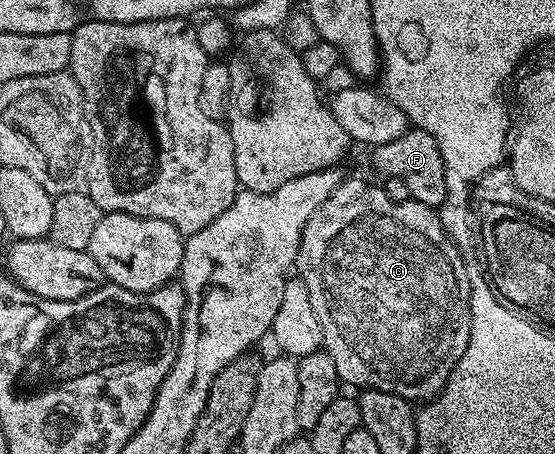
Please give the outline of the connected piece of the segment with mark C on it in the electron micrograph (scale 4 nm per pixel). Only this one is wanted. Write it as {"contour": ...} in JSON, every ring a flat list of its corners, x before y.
{"contour":[[346,178,333,190,331,197,327,197,327,201,323,201,323,205,315,209,311,221,307,221,297,250,295,271,311,293,311,309,315,309,315,317,319,317,319,325,323,329,325,338,323,349,329,354,331,361,335,361,335,369,339,373,342,384,350,383,351,386,357,387,356,389,391,393,410,401,416,399,428,401,440,395,459,357,463,357,467,349,467,341,471,337,473,326,469,308,471,285,467,277,467,265,449,234,443,229,440,214,434,208,416,203,411,198,405,203,393,203,391,197,387,197,387,193,380,186,372,187,361,179]]}

